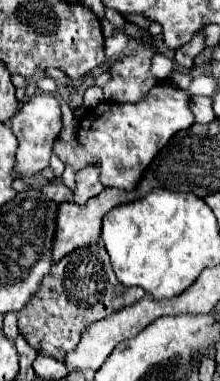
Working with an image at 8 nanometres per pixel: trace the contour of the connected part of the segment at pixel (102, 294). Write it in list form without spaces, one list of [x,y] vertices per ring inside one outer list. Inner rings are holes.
[[[97,242],[95,246],[75,250],[53,264],[51,274],[43,278],[41,290],[27,302],[27,308],[19,312],[19,332],[39,354],[65,362],[65,354],[77,348],[83,332],[93,322],[111,316],[115,310],[135,304],[143,296],[145,292],[141,288],[121,290],[121,286],[117,286],[117,278],[111,270],[103,242]]]

